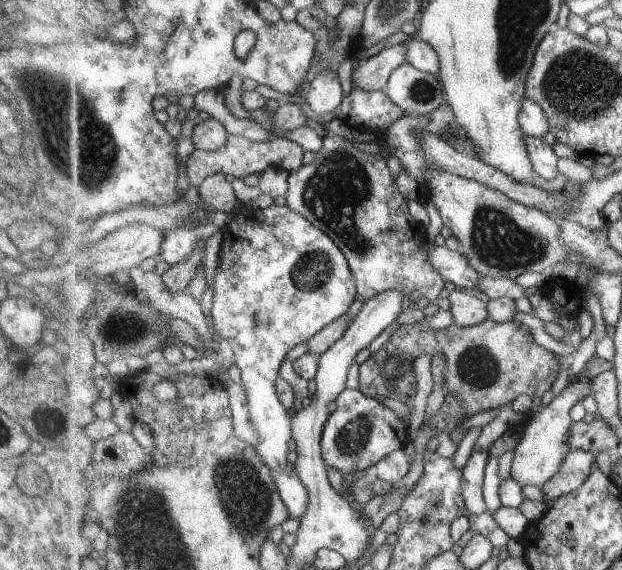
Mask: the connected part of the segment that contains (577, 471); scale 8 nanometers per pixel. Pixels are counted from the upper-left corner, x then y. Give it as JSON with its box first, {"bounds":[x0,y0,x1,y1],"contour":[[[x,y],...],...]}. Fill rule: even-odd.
{"bounds":[543,451,597,503],"contour":[[[571,451],[559,473],[543,486],[543,493],[547,495],[546,501],[554,503],[559,497],[575,492],[575,489],[584,485],[597,465],[595,458],[595,453]]]}

